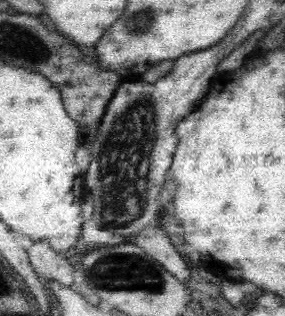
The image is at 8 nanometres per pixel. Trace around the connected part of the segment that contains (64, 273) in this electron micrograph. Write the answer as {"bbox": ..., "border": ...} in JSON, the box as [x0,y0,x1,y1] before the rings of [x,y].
{"bbox":[28,241,75,289],"border":[[[36,241],[28,250],[31,268],[41,278],[43,286],[48,289],[49,281],[57,280],[63,286],[70,286],[73,282],[75,268],[69,263],[66,253],[54,251],[54,248],[45,241]]]}

